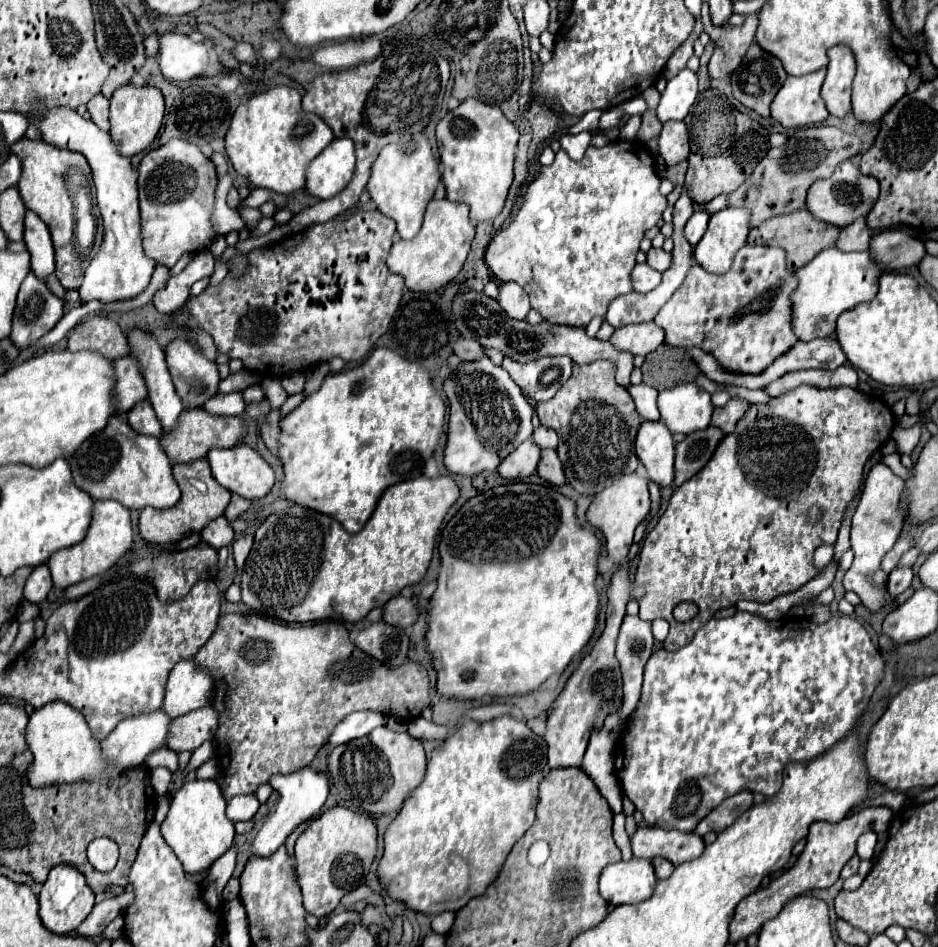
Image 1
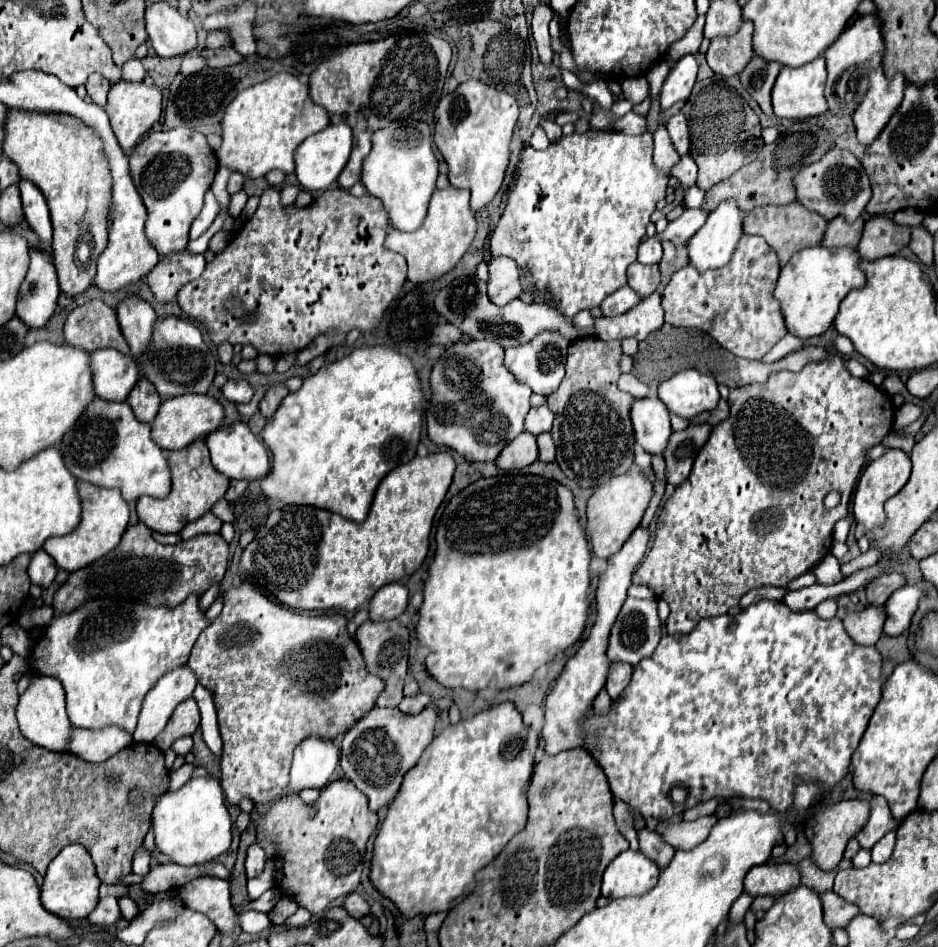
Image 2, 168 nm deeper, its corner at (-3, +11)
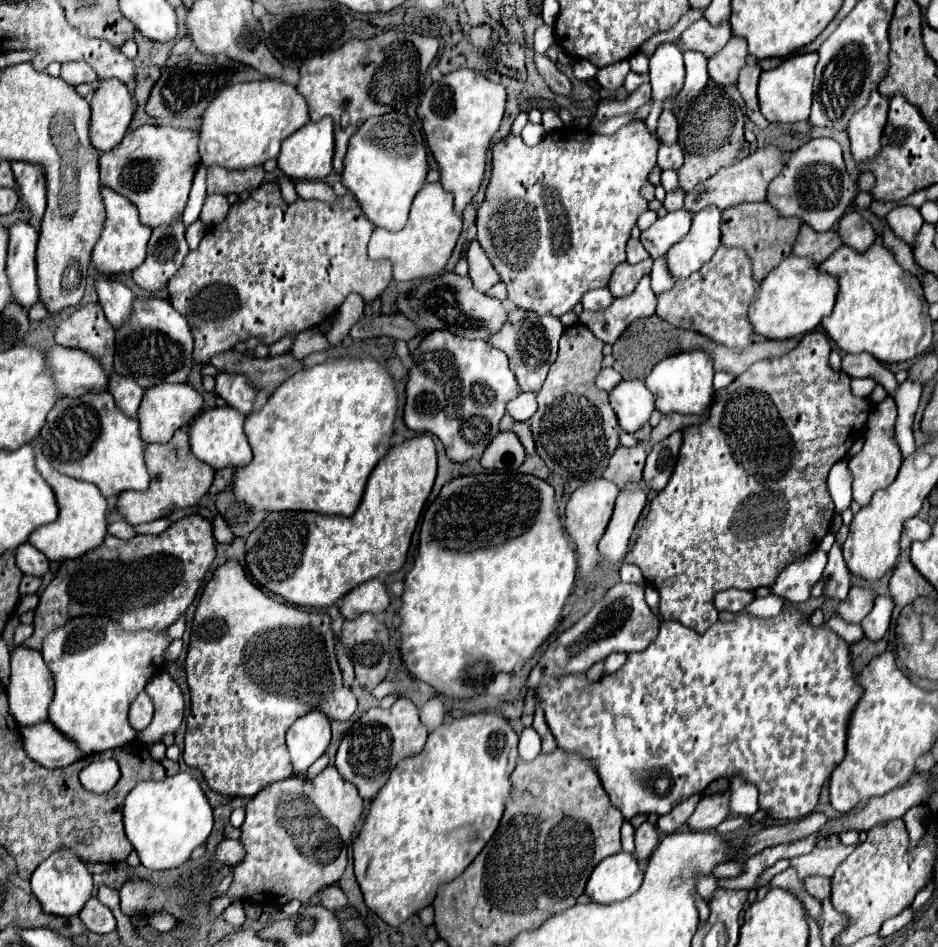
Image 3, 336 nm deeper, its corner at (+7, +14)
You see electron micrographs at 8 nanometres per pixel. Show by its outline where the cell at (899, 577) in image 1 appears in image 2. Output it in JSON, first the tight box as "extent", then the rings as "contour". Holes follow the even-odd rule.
{"extent":[866,572,906,604],"contour":[[[890,572],[890,574],[882,574],[880,578],[872,580],[868,586],[866,586],[866,596],[868,596],[868,602],[870,604],[886,604],[888,596],[898,590],[900,586],[906,584],[906,578],[904,574],[900,572]]]}

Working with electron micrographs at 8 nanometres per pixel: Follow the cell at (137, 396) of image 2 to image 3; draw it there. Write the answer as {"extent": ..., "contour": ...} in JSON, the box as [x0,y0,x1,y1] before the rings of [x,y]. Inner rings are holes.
{"extent":[108,373,144,417],"contour":[[[112,373],[110,383],[108,383],[108,391],[112,393],[116,405],[128,417],[136,417],[144,389],[140,389],[140,385],[136,385],[136,381],[132,381],[132,377],[120,377],[118,373]]]}

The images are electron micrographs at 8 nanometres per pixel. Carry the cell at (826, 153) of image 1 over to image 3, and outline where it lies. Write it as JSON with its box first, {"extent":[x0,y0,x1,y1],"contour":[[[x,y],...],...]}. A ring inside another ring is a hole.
{"extent":[684,145,784,213],"contour":[[[768,145],[760,151],[750,153],[746,159],[738,161],[732,167],[724,167],[720,169],[720,173],[712,175],[708,181],[696,185],[690,193],[686,193],[684,199],[684,209],[688,213],[698,213],[702,211],[706,205],[716,205],[718,209],[728,209],[734,207],[738,203],[746,203],[746,201],[764,201],[766,199],[766,189],[768,183],[782,171],[784,161],[782,161],[782,151],[776,149],[774,145]]]}

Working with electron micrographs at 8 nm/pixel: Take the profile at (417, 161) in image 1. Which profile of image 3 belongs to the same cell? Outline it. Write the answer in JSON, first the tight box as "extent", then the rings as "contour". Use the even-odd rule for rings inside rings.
{"extent":[342,111,426,231],"contour":[[[392,111],[380,117],[370,117],[350,137],[342,183],[354,193],[362,213],[376,227],[400,231],[408,221],[414,195],[426,183],[426,173],[426,147],[418,125],[404,115],[404,111]]]}

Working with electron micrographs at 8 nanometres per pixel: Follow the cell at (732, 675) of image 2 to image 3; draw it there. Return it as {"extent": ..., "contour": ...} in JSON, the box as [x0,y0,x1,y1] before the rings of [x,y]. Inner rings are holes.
{"extent":[534,609,862,821],"contour":[[[782,609],[780,615],[770,619],[758,619],[746,613],[738,613],[736,621],[732,623],[716,621],[704,633],[686,629],[676,621],[664,621],[656,641],[646,651],[630,653],[626,663],[616,673],[604,675],[600,677],[600,681],[588,681],[586,673],[574,673],[574,675],[570,673],[568,677],[556,677],[556,681],[548,681],[548,685],[540,685],[540,689],[534,689],[534,693],[540,707],[544,709],[546,723],[552,735],[556,737],[558,747],[568,753],[578,753],[580,757],[586,757],[586,761],[594,765],[602,781],[602,787],[610,797],[610,803],[622,811],[626,821],[638,813],[656,813],[656,815],[670,813],[680,801],[686,801],[696,793],[702,793],[708,787],[708,783],[712,783],[714,779],[734,777],[734,775],[740,775],[742,779],[758,787],[760,809],[768,811],[770,817],[782,819],[782,821],[798,821],[814,811],[822,785],[828,781],[834,767],[844,759],[848,719],[862,695],[862,689],[856,683],[856,677],[852,673],[848,643],[836,637],[832,631],[828,631],[826,625],[812,627],[808,619],[798,611]]]}

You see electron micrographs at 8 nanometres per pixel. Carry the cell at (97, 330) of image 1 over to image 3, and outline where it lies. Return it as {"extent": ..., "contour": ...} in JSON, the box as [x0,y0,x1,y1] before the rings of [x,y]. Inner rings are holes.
{"extent":[56,303,114,375],"contour":[[[88,303],[66,317],[56,331],[56,343],[62,347],[82,349],[100,361],[106,375],[112,373],[114,331],[98,303]]]}

